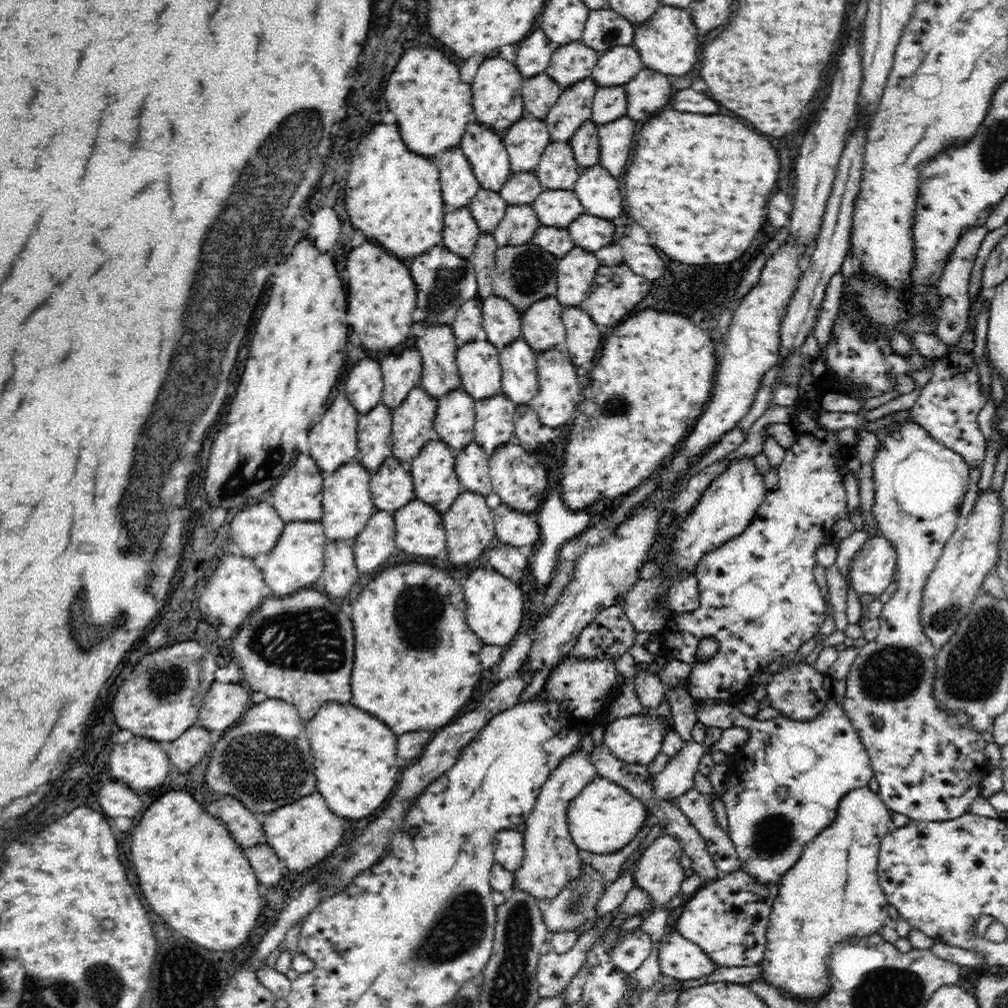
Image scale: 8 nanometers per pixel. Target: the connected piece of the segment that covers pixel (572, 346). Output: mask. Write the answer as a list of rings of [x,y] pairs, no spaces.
[[[579,306],[566,307],[562,312],[562,321],[565,326],[565,339],[560,348],[569,353],[574,365],[586,366],[586,362],[590,362],[600,348],[600,328],[592,321],[590,314]]]

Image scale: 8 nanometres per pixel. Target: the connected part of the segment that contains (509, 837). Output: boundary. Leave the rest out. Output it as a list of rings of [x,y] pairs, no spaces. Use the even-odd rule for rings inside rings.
[[[516,830],[498,832],[490,845],[495,862],[506,870],[516,872],[524,860],[524,836]]]

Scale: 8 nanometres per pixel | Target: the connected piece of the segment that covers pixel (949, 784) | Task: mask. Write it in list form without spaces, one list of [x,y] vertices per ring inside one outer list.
[[[911,418],[892,422],[890,426],[876,430],[875,435],[878,450],[871,462],[874,491],[871,513],[878,534],[895,550],[897,590],[883,605],[877,637],[858,651],[846,678],[846,696],[840,703],[870,753],[875,778],[880,785],[878,795],[889,811],[909,816],[913,821],[944,822],[970,812],[972,802],[980,796],[982,780],[990,770],[984,753],[986,743],[982,734],[971,730],[967,716],[958,712],[949,718],[945,712],[935,708],[931,684],[937,651],[924,634],[919,619],[919,600],[928,575],[936,569],[946,542],[959,526],[960,506],[970,484],[970,468],[960,455],[934,439],[924,426]]]

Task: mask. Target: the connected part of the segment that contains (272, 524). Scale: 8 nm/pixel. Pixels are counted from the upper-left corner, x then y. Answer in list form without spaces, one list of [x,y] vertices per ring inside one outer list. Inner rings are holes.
[[[260,499],[260,502],[255,502],[241,508],[231,521],[230,540],[234,541],[241,548],[244,555],[255,558],[257,554],[266,554],[278,542],[278,538],[282,534],[284,519],[278,515],[278,511],[274,509],[274,505]]]

